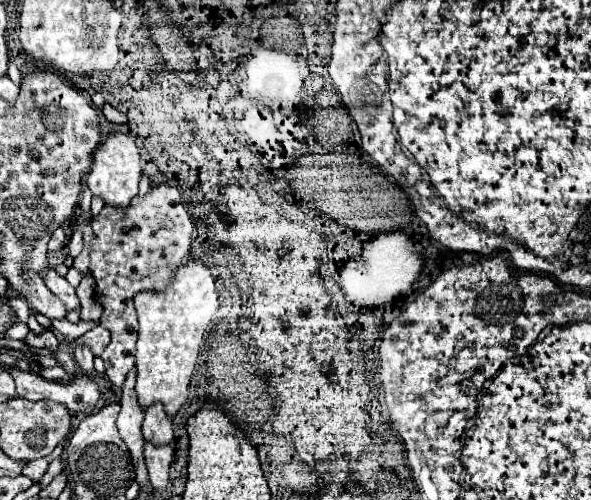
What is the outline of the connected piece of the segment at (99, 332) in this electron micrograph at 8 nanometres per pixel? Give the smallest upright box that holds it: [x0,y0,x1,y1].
[70,326,110,356]

